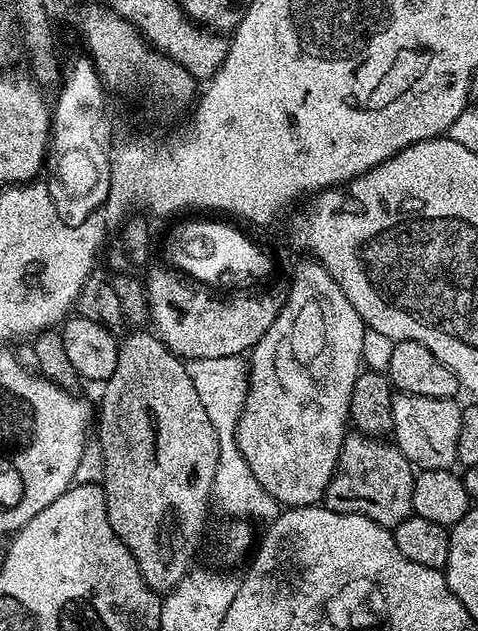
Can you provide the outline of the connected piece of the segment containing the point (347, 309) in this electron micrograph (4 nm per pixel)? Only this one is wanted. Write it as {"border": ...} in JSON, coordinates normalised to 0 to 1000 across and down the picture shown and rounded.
{"border":[[[642,410],[636,420],[626,420],[617,426],[617,441],[609,445],[609,466],[603,468],[600,479],[594,475],[586,482],[579,506],[571,506],[571,518],[563,518],[563,525],[554,525],[554,531],[533,545],[533,552],[523,555],[517,631],[508,640],[508,656],[492,678],[492,700],[504,721],[513,721],[513,734],[521,734],[521,746],[529,746],[529,759],[538,759],[538,765],[546,765],[552,778],[584,796],[586,802],[665,800],[678,792],[684,769],[697,759],[701,743],[709,737],[718,697],[730,685],[730,632],[738,607],[747,607],[759,578],[757,539],[764,537],[768,521],[755,499],[747,499],[738,480],[722,474],[722,461],[713,461],[709,450],[680,429],[676,420],[657,410]]]}

